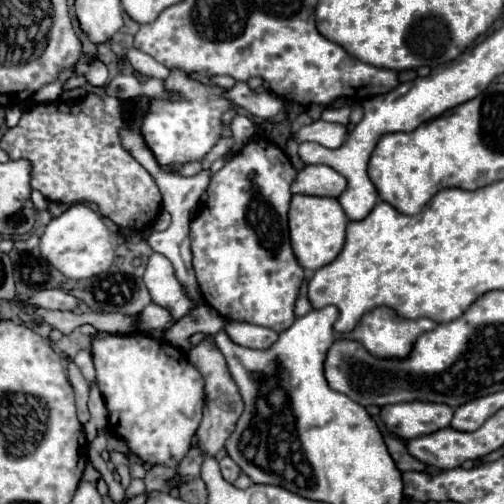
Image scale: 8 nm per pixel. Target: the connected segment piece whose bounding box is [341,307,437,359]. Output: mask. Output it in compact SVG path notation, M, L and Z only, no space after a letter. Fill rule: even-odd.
M377 307L369 313L365 313L361 317L361 321L355 325L353 331L341 335L343 339L357 339L367 351L373 351L373 355L377 355L377 359L405 359L405 355L409 355L409 351L413 349L413 339L417 339L417 335L431 331L433 327L437 327L435 321L423 317L423 319L401 319L391 307Z

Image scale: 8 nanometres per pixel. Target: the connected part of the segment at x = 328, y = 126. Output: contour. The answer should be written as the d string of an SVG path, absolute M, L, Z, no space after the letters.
M323 119L319 121L313 121L311 125L305 125L301 127L297 133L295 133L295 139L299 143L303 141L313 141L313 143L319 143L327 149L337 149L345 143L347 139L347 125L341 125L341 123L327 123Z

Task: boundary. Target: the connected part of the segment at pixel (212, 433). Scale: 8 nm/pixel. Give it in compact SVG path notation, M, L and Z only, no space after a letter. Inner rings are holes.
M209 335L209 343L197 343L197 347L193 347L187 353L187 357L193 363L193 367L197 367L197 371L203 375L203 381L205 381L205 407L203 407L203 421L201 421L199 431L197 431L199 445L191 447L191 451L187 453L187 457L179 465L179 477L181 477L183 483L193 479L193 477L199 477L203 455L215 457L215 453L219 449L223 449L229 433L233 431L239 415L243 413L243 399L239 395L239 389L237 389L235 381L229 375L225 357L221 355L219 347L213 343L213 335Z

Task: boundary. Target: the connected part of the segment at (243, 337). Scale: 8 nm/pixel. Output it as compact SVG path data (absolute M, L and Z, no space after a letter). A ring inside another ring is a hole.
M239 321L227 323L225 333L229 335L229 339L233 339L233 343L241 343L243 347L251 347L251 349L267 349L277 339L277 333L273 329L251 323L239 323Z

